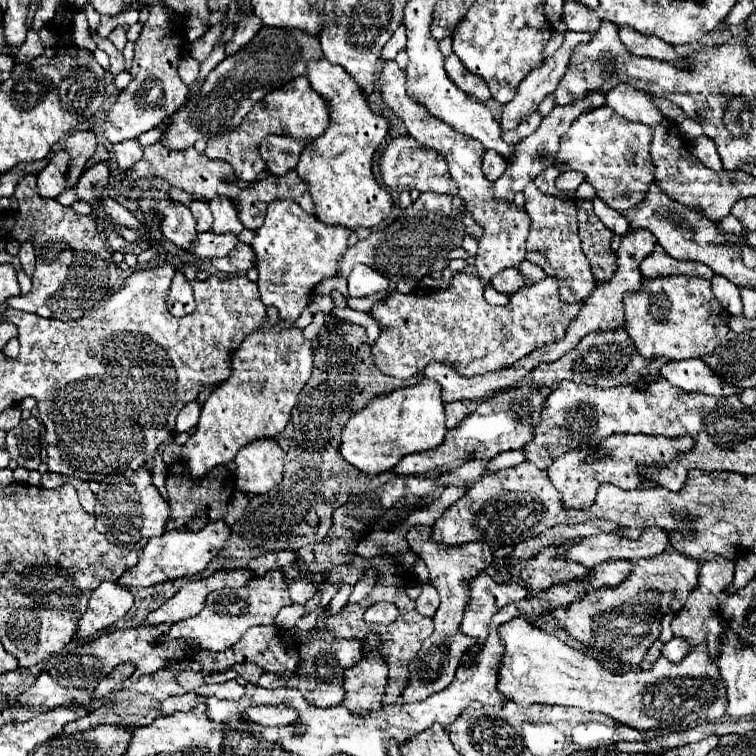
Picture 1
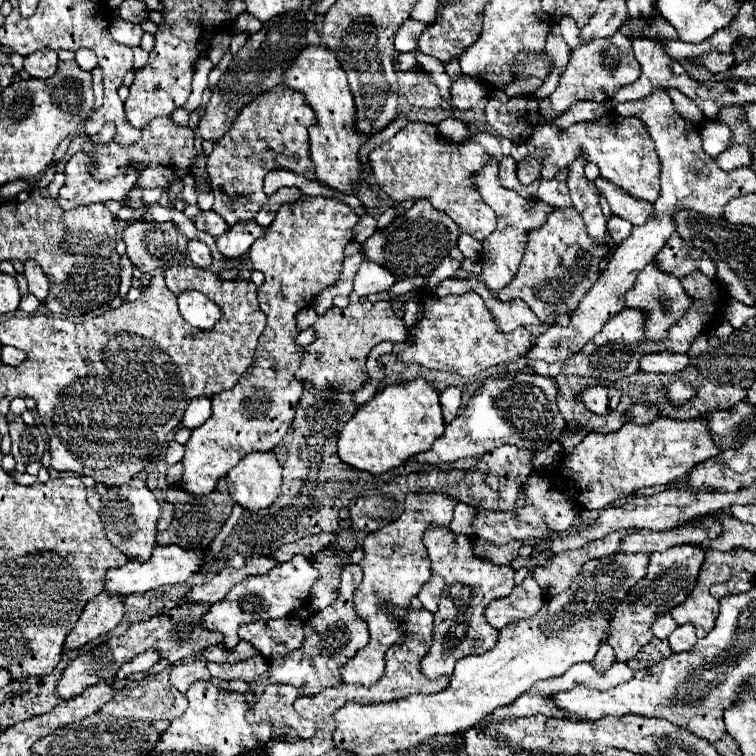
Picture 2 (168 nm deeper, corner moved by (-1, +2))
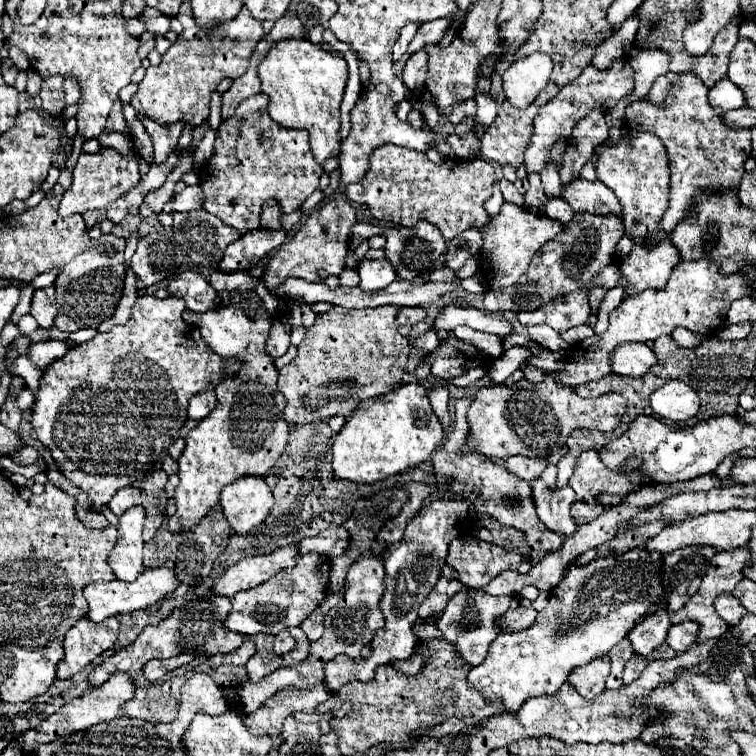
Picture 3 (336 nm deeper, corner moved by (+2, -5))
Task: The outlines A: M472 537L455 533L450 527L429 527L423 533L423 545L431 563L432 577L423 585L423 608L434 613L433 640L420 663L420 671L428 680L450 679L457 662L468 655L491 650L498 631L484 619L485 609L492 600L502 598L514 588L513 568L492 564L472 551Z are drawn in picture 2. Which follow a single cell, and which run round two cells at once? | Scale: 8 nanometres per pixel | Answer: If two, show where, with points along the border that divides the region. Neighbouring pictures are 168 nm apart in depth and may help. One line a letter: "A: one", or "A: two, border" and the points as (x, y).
A: two, border (432, 576), (440, 576), (445, 584), (434, 612)

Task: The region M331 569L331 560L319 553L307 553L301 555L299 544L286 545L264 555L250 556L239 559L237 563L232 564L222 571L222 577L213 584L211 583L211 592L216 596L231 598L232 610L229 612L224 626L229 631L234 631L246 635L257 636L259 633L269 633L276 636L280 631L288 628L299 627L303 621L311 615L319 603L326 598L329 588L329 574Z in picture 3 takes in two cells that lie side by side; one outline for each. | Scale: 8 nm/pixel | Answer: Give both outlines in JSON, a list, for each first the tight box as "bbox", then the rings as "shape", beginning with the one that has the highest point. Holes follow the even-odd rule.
[{"bbox":[211,543,300,598],"shape":[[[295,543],[268,554],[239,559],[220,573],[222,577],[214,587],[211,583],[211,592],[224,598],[234,597],[239,591],[256,588],[274,575],[291,569],[300,557],[299,544]]]},{"bbox":[224,553,331,636],"shape":[[[307,553],[297,559],[296,565],[284,570],[253,589],[239,591],[231,597],[232,610],[224,626],[229,631],[257,636],[269,633],[276,636],[280,631],[299,627],[326,598],[329,588],[331,560],[319,553]]]}]

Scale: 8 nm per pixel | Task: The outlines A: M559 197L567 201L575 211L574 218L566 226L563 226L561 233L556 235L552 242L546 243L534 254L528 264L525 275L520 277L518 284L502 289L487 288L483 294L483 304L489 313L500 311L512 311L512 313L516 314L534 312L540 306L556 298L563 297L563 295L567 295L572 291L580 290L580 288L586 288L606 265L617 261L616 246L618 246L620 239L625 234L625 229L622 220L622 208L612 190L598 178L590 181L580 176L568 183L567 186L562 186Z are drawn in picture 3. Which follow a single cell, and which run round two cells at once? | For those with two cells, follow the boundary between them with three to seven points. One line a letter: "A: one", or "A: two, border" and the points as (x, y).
A: two, border (575, 212), (588, 211), (621, 216)

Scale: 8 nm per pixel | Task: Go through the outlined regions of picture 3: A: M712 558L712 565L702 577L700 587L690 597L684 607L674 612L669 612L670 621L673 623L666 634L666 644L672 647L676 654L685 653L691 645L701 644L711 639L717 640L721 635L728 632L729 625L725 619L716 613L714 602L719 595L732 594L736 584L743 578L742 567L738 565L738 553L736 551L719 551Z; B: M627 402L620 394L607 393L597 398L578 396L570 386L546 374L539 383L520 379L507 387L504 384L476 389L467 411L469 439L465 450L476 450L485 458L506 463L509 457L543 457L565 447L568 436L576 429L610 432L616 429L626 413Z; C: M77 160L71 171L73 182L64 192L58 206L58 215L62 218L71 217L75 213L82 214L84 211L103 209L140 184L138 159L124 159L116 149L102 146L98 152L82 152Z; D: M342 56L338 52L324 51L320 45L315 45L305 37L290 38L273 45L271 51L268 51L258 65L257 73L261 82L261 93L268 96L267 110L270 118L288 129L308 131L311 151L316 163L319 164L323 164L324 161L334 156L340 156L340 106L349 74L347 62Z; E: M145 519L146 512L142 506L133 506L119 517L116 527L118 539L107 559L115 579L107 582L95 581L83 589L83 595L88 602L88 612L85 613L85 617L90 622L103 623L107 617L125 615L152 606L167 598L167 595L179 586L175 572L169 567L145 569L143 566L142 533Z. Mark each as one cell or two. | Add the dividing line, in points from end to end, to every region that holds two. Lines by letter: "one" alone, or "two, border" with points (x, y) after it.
A: two, border (673, 624), (686, 619), (693, 620), (699, 626), (696, 636), (697, 643)
B: one
C: one
D: one
E: two, border (144, 567), (134, 580), (115, 579)

